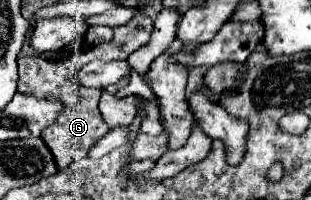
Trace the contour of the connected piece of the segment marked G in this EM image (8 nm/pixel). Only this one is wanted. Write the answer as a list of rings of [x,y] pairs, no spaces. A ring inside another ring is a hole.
[[[80,54],[60,60],[60,62],[50,62],[42,56],[24,56],[17,59],[18,64],[18,92],[22,94],[34,94],[34,96],[56,96],[62,100],[64,108],[58,114],[54,126],[46,128],[42,132],[42,140],[50,148],[58,170],[66,170],[74,160],[82,160],[90,152],[90,146],[104,136],[110,128],[102,114],[98,112],[98,100],[100,100],[100,90],[98,88],[82,88],[76,82],[76,72],[82,68],[84,60],[80,60]]]

